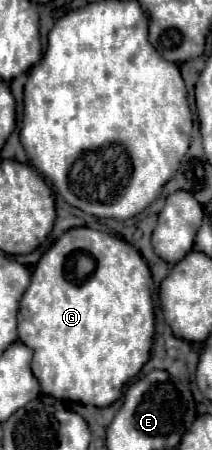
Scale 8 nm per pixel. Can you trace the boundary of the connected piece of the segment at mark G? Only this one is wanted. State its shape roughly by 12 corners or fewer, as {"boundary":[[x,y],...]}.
{"boundary":[[63,233],[17,313],[55,399],[115,403],[151,355],[145,259]]}

